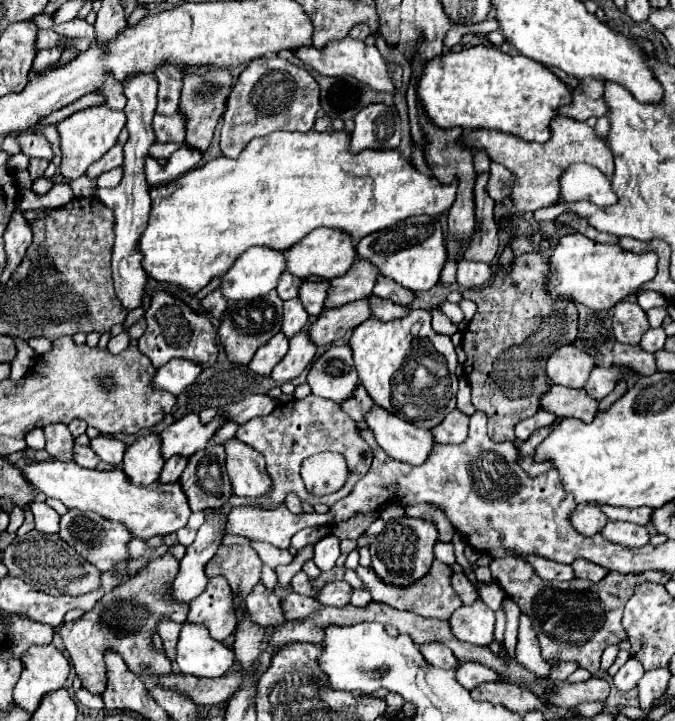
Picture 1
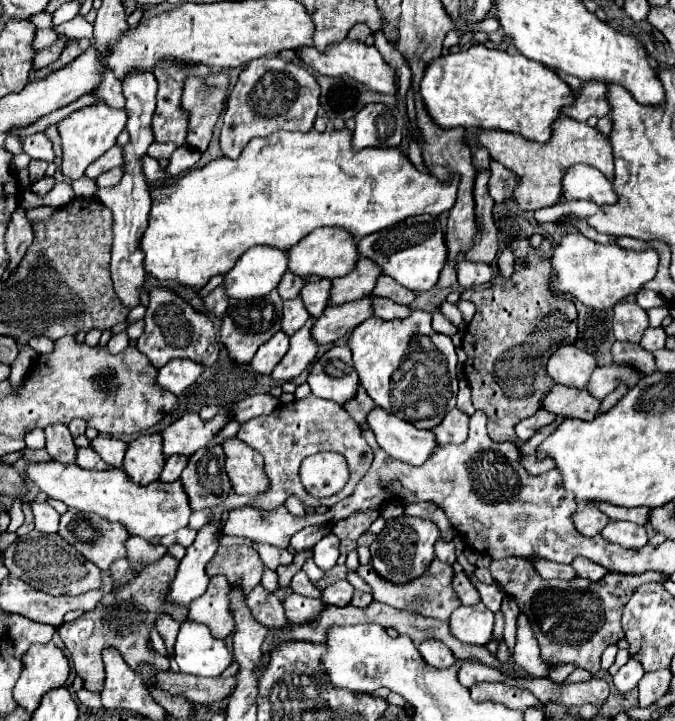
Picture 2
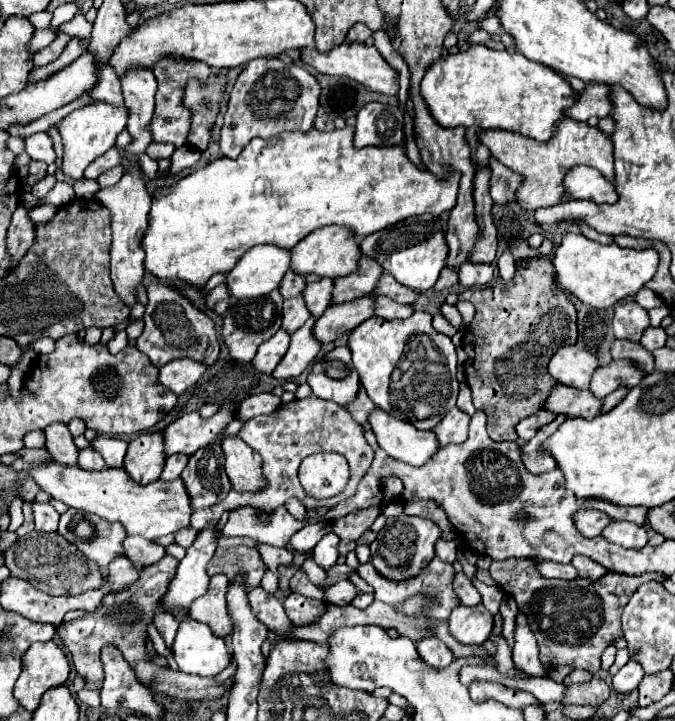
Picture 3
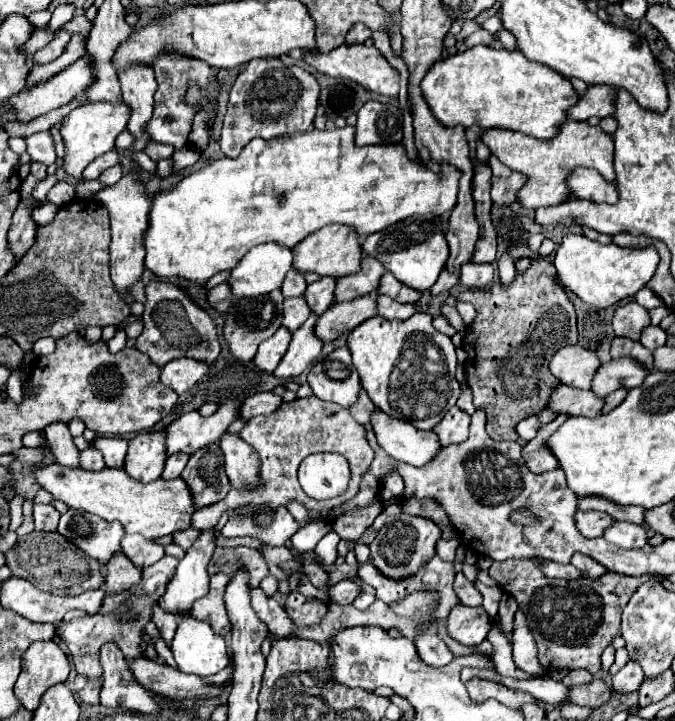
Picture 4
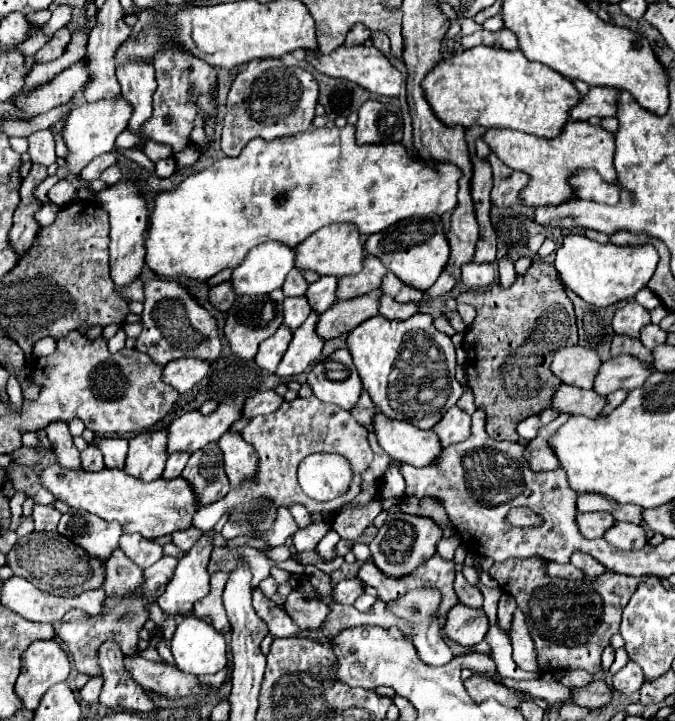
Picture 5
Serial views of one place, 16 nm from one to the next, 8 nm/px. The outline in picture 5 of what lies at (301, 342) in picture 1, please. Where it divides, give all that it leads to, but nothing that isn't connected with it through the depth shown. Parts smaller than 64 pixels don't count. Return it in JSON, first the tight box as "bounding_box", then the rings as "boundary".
{"bounding_box":[274,312,324,378],"boundary":[[[312,312],[308,316],[308,320],[292,334],[292,342],[274,372],[276,376],[280,376],[280,378],[298,376],[312,362],[316,362],[316,358],[320,356],[322,346],[324,346],[324,340],[316,334],[316,322],[318,322],[318,314]]]}

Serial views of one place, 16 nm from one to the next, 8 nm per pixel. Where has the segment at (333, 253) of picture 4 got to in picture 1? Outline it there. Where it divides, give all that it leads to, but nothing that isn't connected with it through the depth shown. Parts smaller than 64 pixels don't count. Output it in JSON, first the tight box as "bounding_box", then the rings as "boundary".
{"bounding_box":[284,228,356,280],"boundary":[[[316,228],[308,236],[304,236],[298,244],[284,250],[284,258],[286,258],[286,272],[290,272],[292,276],[298,276],[302,280],[310,276],[330,280],[348,272],[348,268],[356,260],[356,250],[354,250],[354,240],[346,232],[332,228]]]}

